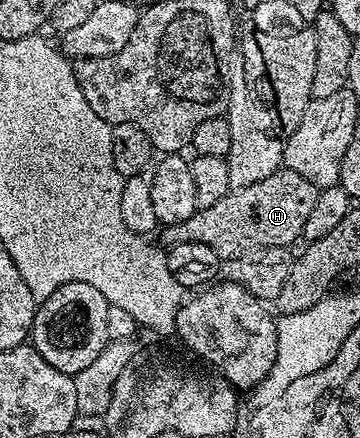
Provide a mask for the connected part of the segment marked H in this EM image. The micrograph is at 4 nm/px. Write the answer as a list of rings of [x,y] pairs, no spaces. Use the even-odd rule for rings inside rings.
[[[282,169],[263,177],[255,185],[230,190],[229,194],[219,197],[215,205],[200,208],[187,221],[168,224],[160,232],[160,242],[165,245],[175,243],[202,243],[211,245],[222,261],[248,256],[262,247],[289,247],[304,236],[307,217],[315,209],[319,189],[307,177]]]

